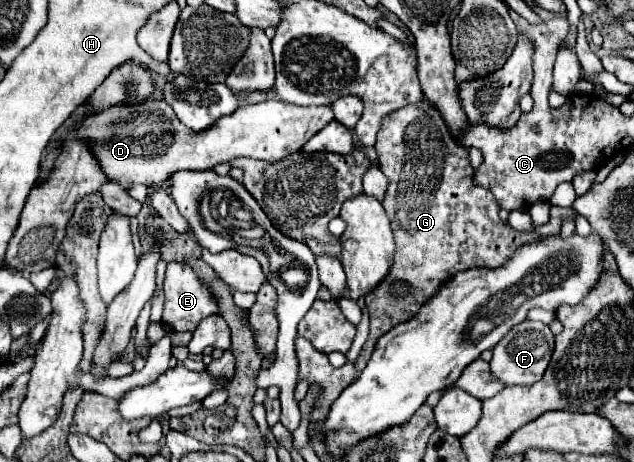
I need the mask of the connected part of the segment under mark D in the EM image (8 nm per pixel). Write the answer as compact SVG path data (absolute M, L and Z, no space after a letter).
M148 100L140 106L114 106L110 110L104 110L88 118L78 134L84 140L90 140L90 146L94 148L94 154L102 170L106 172L106 176L128 190L132 184L160 186L168 180L172 172L210 170L216 164L230 162L232 158L238 158L238 156L248 156L248 158L264 160L264 162L278 162L286 158L288 154L302 150L302 146L332 120L334 120L334 114L330 106L294 106L294 104L284 104L278 100L268 100L260 104L240 106L234 114L224 116L220 122L212 124L208 130L192 132L190 128L182 126L182 122L178 122L174 110L170 110L170 104L166 100Z

